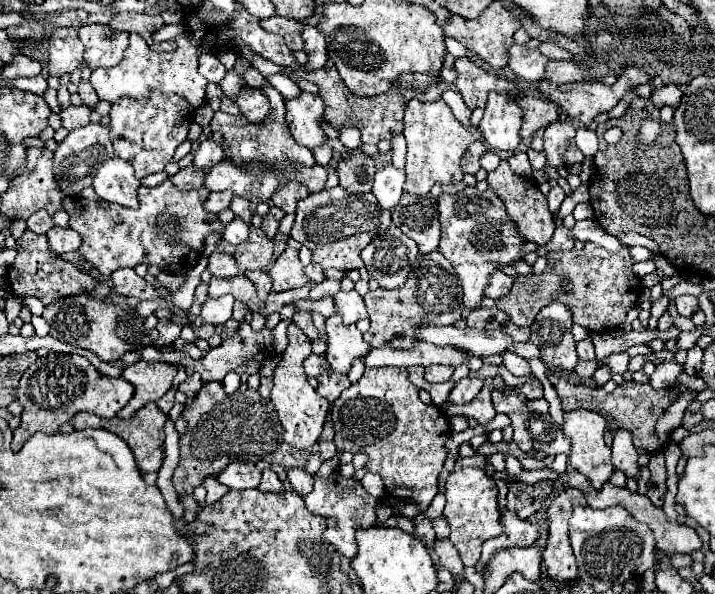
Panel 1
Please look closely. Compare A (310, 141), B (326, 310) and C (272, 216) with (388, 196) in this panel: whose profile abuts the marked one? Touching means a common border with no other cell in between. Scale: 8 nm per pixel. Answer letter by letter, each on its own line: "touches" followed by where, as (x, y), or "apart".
A: apart
B: apart
C: apart

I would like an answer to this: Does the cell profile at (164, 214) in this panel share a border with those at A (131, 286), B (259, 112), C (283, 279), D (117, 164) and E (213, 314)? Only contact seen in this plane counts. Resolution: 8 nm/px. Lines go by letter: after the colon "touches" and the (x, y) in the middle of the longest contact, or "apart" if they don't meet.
A: touches (120, 268)
B: apart
C: apart
D: touches (123, 205)
E: apart

